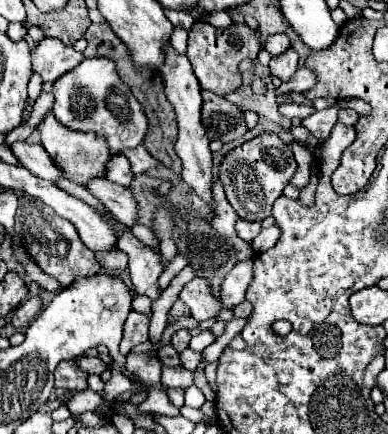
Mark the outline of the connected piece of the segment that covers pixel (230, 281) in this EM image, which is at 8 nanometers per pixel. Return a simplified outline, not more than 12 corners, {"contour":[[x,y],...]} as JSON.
{"contour":[[237,263],[221,289],[223,307],[243,303],[253,263]]}

